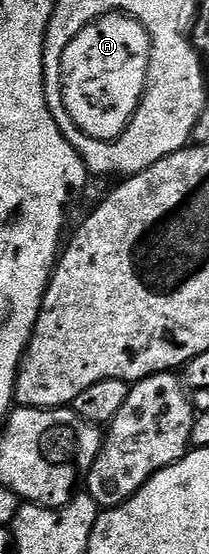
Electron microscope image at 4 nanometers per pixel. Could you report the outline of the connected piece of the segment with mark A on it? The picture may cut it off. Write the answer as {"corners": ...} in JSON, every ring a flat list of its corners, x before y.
{"corners":[[107,17,92,29,79,32,79,36,71,44,67,44,61,61,63,108,67,108,76,127,76,137,93,142,101,140,101,146,113,146,115,138,129,128,129,122,145,94,148,67,149,53,148,46,145,46,145,34,133,22,125,21,124,18]]}

